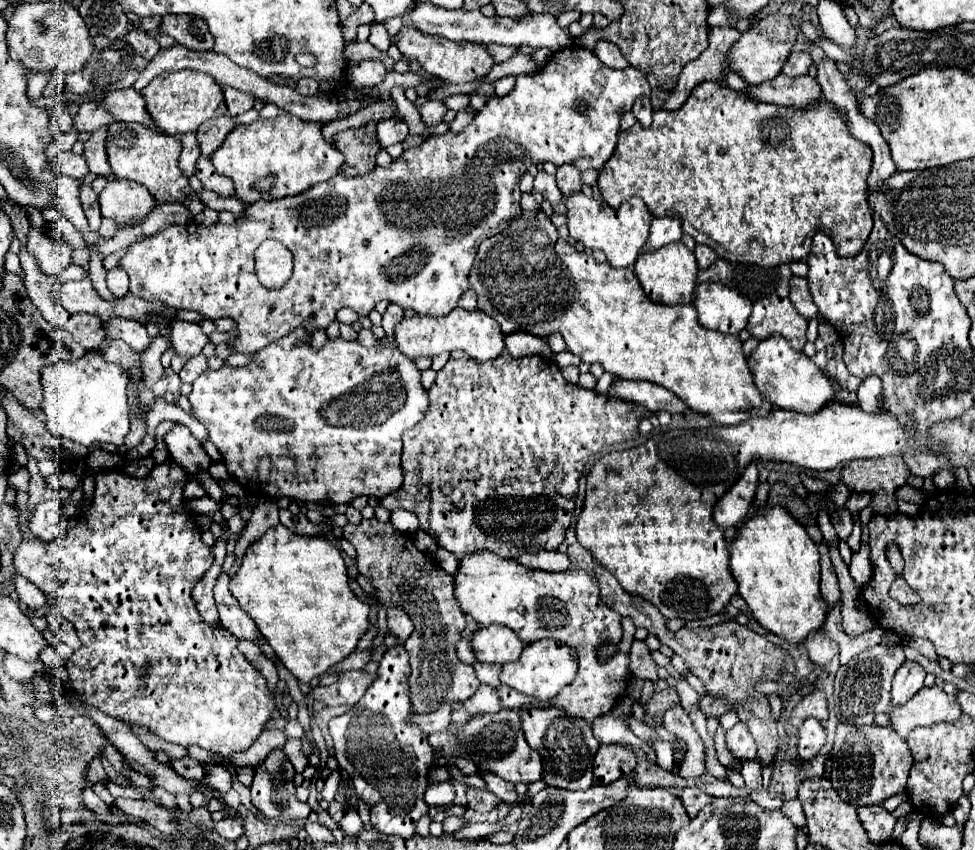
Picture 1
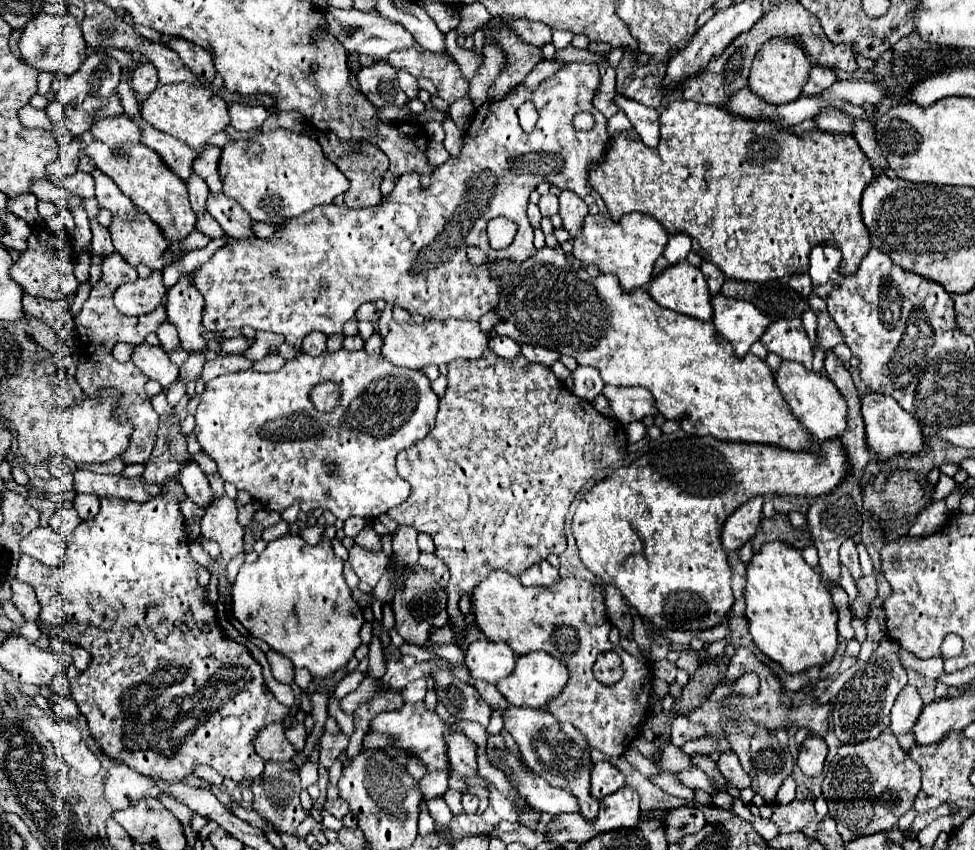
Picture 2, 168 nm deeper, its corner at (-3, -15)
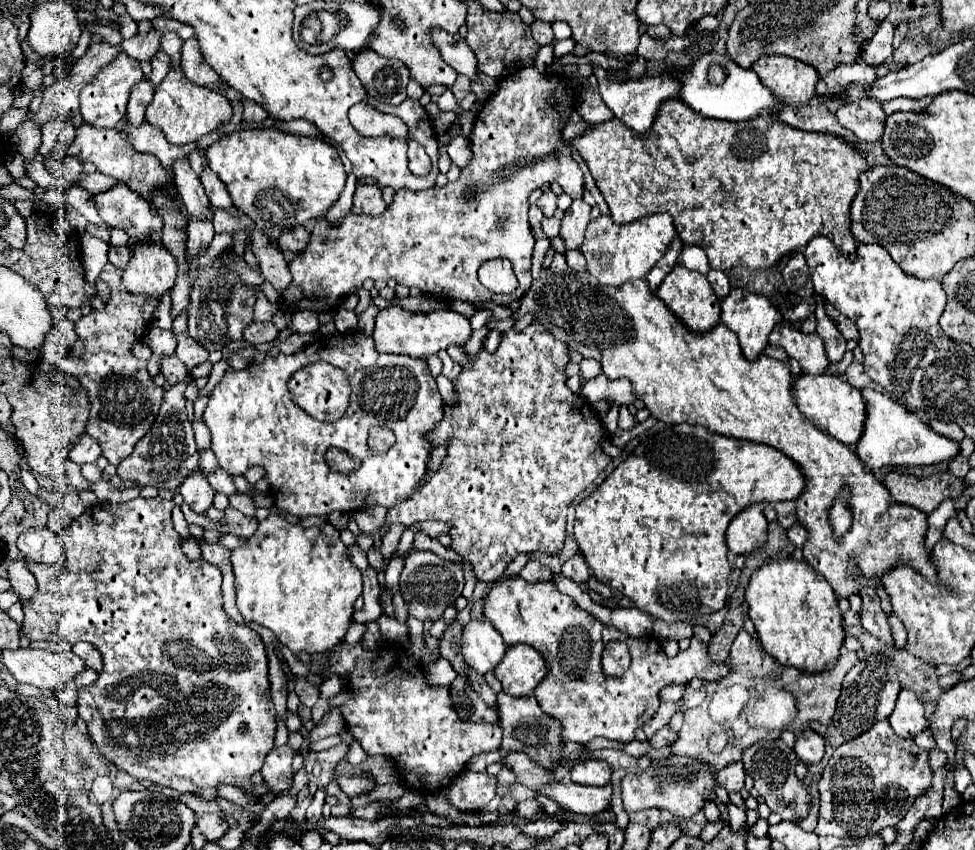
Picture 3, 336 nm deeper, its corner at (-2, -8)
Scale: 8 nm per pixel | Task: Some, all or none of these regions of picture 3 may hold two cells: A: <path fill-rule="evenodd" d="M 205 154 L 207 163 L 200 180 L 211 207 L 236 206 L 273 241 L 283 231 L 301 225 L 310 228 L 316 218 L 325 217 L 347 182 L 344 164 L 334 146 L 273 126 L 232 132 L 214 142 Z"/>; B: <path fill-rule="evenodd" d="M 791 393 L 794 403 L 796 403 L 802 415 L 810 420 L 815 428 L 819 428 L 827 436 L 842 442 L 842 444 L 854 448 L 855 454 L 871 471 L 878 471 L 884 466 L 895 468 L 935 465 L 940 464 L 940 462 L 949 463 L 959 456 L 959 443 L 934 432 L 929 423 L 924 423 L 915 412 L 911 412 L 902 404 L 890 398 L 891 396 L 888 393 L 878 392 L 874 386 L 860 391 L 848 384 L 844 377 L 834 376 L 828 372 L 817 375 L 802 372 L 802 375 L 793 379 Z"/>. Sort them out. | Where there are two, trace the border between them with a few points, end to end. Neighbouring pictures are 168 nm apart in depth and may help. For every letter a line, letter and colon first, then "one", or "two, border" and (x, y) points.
A: two, border (207, 163), (225, 186), (233, 204)
B: two, border (861, 391), (865, 404), (865, 418), (861, 434), (854, 447)

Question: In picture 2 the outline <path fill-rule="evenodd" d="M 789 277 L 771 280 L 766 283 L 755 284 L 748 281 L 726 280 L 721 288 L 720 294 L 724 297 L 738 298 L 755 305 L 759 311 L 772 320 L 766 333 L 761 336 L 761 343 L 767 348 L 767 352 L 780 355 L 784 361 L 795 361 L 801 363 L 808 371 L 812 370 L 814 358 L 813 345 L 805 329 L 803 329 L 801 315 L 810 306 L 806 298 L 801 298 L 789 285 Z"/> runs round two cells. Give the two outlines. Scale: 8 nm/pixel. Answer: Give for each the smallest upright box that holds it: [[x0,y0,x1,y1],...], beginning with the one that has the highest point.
[[720,277,810,322],[760,317,814,371]]

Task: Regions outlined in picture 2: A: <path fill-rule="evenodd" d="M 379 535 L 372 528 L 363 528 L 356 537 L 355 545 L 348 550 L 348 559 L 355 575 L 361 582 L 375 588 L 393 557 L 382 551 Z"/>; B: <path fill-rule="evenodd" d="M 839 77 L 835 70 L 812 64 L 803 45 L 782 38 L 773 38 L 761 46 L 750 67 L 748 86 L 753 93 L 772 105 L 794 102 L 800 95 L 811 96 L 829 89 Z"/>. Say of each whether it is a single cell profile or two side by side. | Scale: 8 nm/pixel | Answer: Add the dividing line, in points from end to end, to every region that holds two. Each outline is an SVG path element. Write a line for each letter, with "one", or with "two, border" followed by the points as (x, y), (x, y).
A: two, border (355, 544), (362, 545), (369, 550), (381, 550)
B: two, border (814, 64), (810, 68), (807, 80), (803, 85), (802, 94)

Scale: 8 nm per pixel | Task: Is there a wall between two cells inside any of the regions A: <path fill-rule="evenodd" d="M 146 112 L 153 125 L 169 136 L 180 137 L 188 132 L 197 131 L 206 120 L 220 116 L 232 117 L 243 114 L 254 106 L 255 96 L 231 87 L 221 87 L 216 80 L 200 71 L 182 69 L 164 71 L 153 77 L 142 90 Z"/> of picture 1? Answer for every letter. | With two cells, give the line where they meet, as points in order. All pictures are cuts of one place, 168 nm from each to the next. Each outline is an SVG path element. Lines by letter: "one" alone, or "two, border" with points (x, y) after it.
A: two, border (222, 87), (225, 106), (229, 114)

